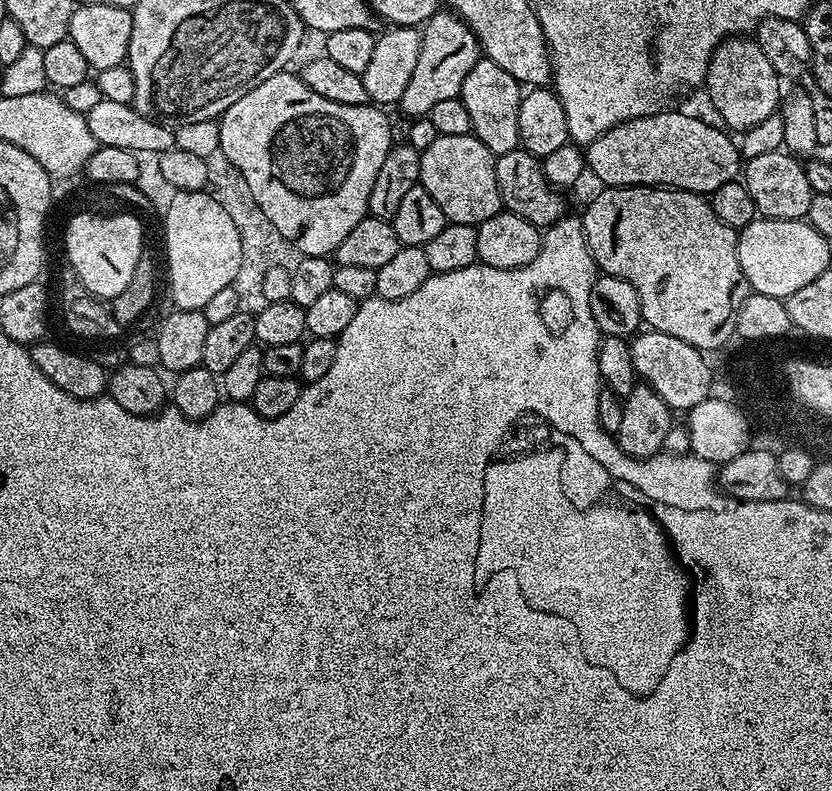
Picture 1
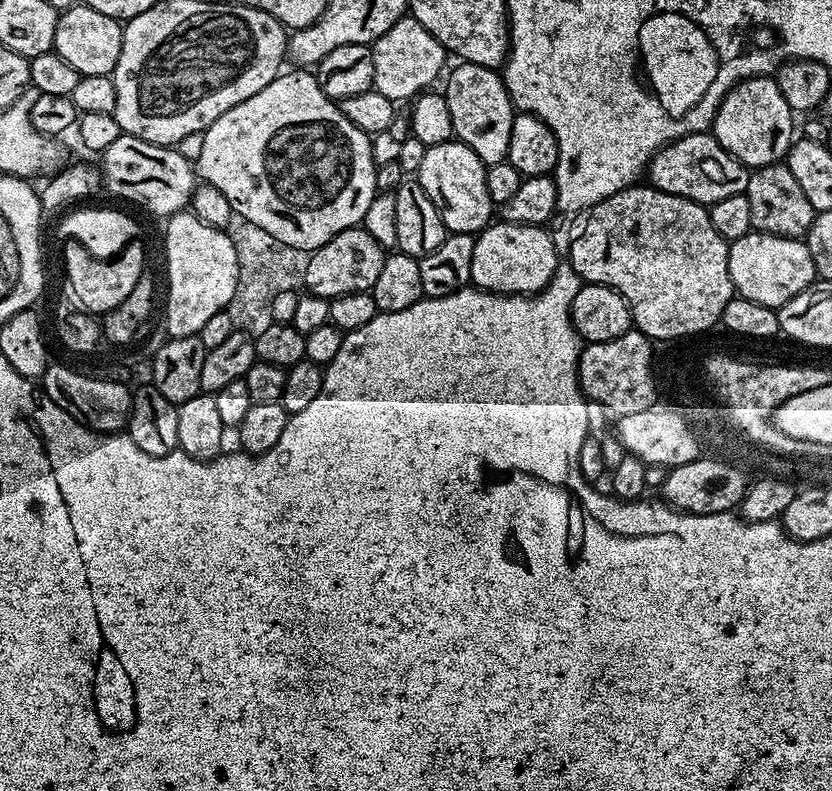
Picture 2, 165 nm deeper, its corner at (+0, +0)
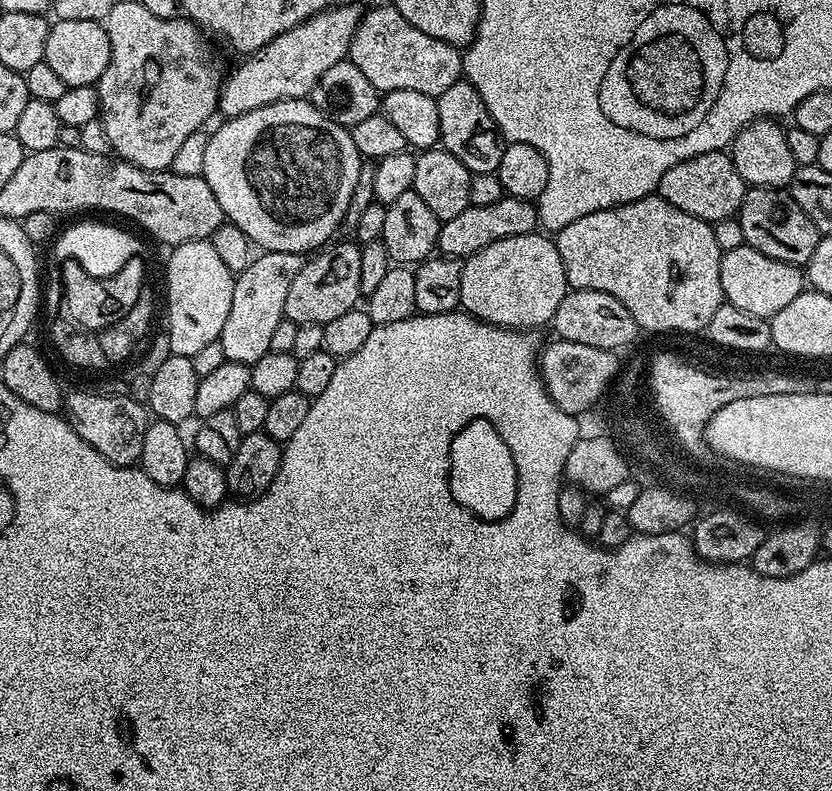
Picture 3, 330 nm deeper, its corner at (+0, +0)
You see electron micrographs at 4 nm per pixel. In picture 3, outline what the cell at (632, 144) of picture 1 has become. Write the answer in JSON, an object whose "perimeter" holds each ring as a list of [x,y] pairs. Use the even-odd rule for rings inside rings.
{"perimeter":[[[721,150],[698,154],[694,158],[686,158],[686,162],[678,162],[678,166],[670,166],[670,170],[662,174],[658,195],[666,202],[670,202],[670,206],[678,206],[678,210],[686,210],[686,214],[694,214],[694,218],[702,218],[706,223],[714,225],[720,220],[733,219],[739,213],[745,191],[744,179],[742,174],[738,174],[731,155]]]}

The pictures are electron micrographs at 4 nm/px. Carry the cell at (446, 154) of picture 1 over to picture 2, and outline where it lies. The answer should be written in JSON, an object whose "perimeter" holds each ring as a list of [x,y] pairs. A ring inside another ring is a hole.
{"perimeter":[[[455,138],[441,144],[430,144],[424,149],[422,166],[418,173],[418,182],[426,190],[426,198],[434,202],[434,210],[442,218],[449,233],[471,232],[479,234],[493,223],[494,205],[490,190],[486,190],[485,164],[460,140]]]}

